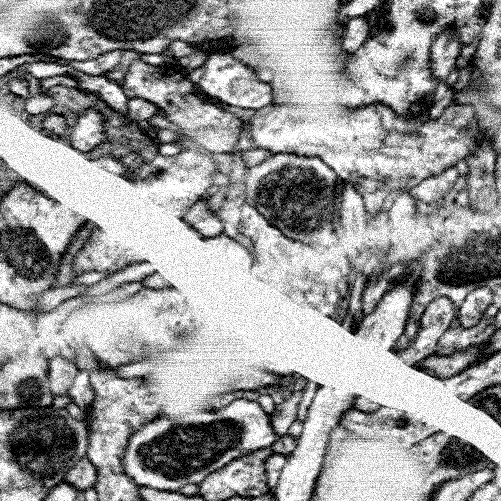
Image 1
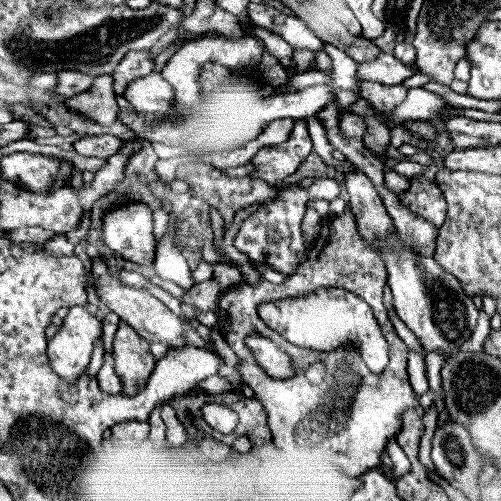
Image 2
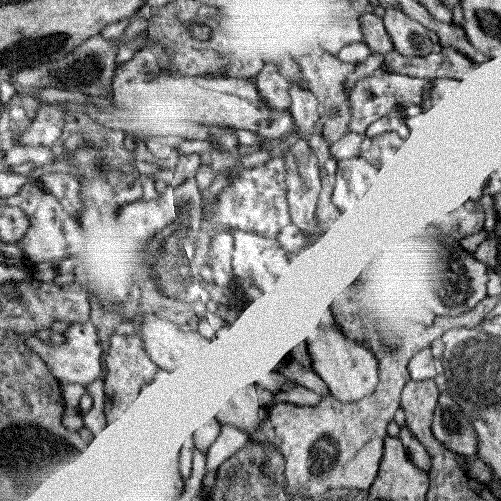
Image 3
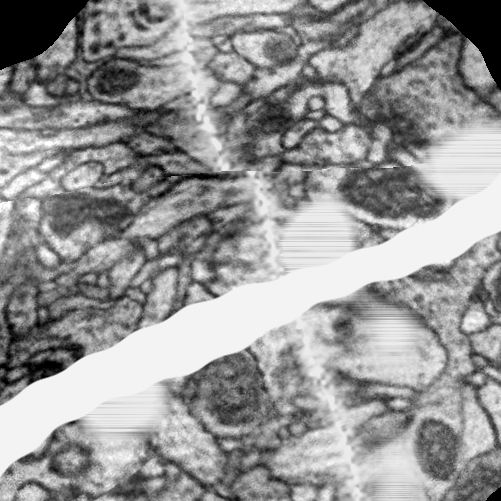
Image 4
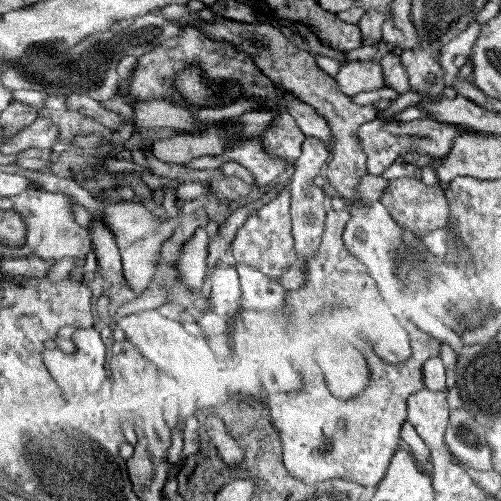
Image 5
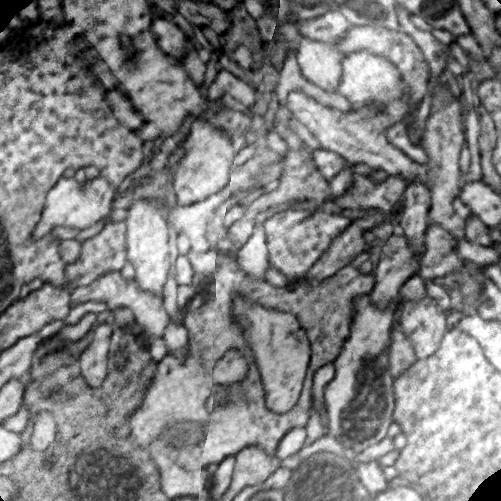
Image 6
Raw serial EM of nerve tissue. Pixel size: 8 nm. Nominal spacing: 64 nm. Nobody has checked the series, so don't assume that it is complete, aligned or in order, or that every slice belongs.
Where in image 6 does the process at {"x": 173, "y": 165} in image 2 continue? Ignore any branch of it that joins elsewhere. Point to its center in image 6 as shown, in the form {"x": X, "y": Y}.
{"x": 298, "y": 127}

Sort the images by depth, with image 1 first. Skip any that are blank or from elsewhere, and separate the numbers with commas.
1, 4, 3, 5, 6, 2

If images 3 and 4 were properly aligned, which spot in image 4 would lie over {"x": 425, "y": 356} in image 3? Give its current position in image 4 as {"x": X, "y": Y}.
{"x": 476, "y": 309}

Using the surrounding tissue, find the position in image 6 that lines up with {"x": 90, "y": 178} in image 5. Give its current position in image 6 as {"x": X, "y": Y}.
{"x": 224, "y": 91}

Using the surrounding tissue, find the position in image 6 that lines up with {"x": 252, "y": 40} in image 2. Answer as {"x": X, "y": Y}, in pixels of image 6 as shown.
{"x": 424, "y": 95}

